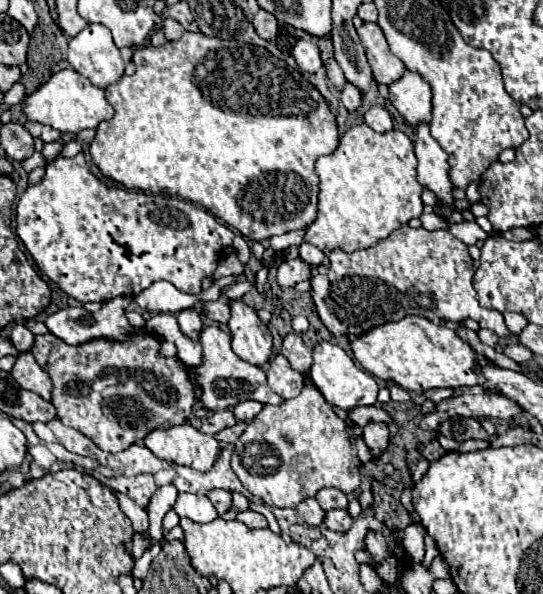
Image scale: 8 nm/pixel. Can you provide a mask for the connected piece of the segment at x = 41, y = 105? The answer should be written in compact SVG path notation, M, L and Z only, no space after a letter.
M63 69L23 101L23 113L27 119L49 125L61 133L77 133L81 129L95 129L99 121L111 119L113 107L107 103L103 89L91 85L75 69Z

